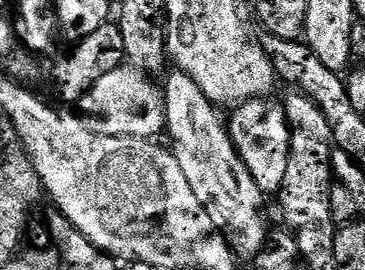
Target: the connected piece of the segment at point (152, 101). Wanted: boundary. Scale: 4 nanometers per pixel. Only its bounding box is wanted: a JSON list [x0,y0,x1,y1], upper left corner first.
[80,64,165,140]

